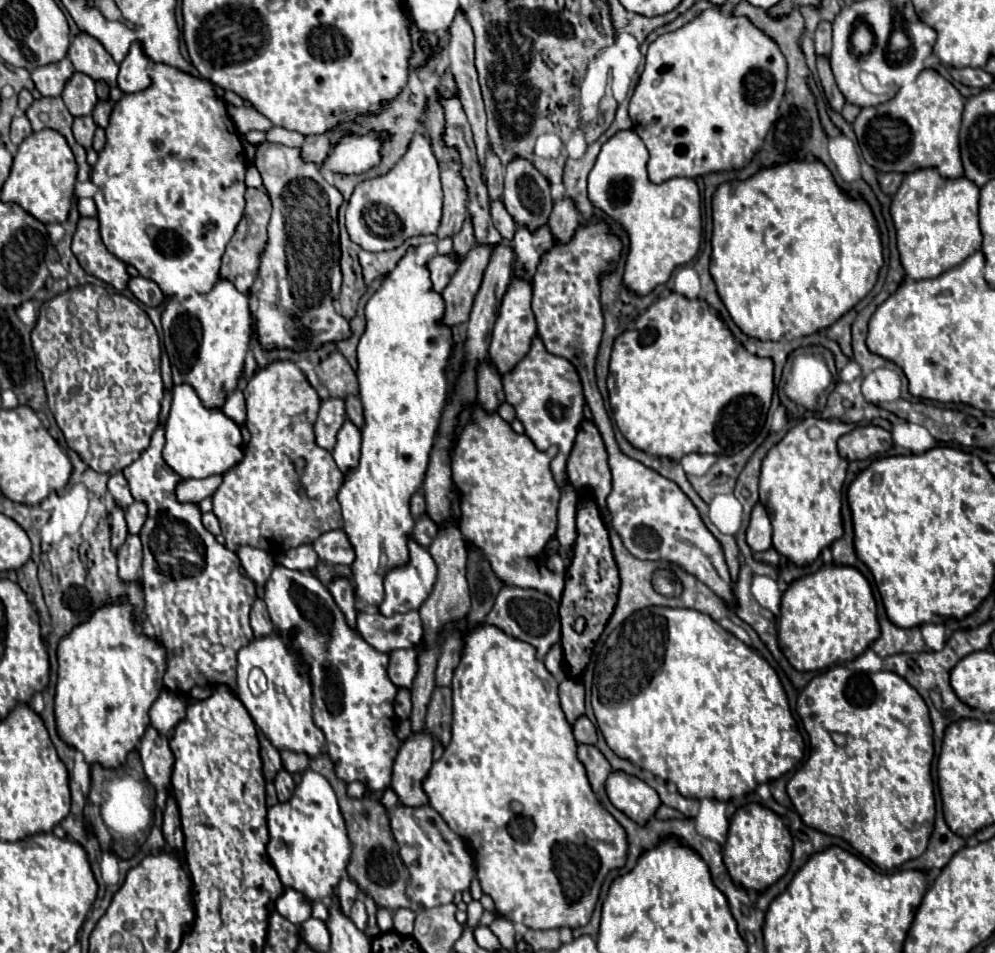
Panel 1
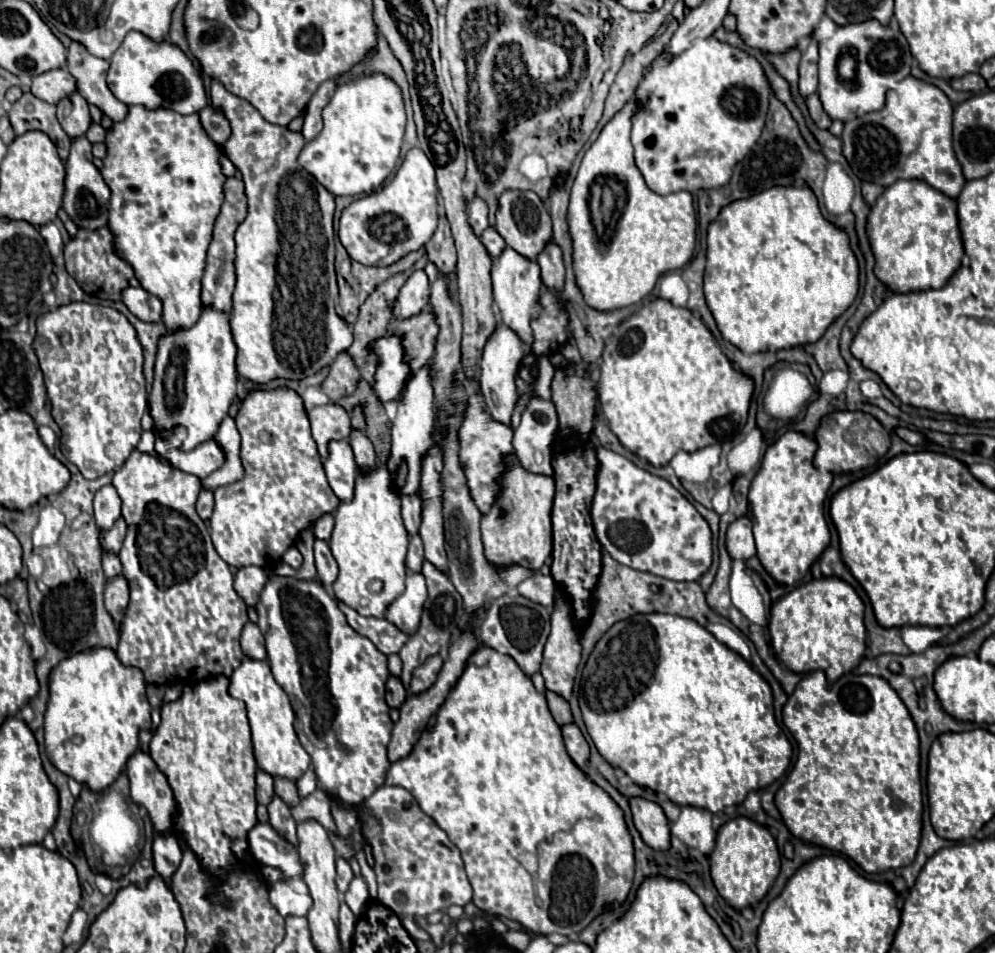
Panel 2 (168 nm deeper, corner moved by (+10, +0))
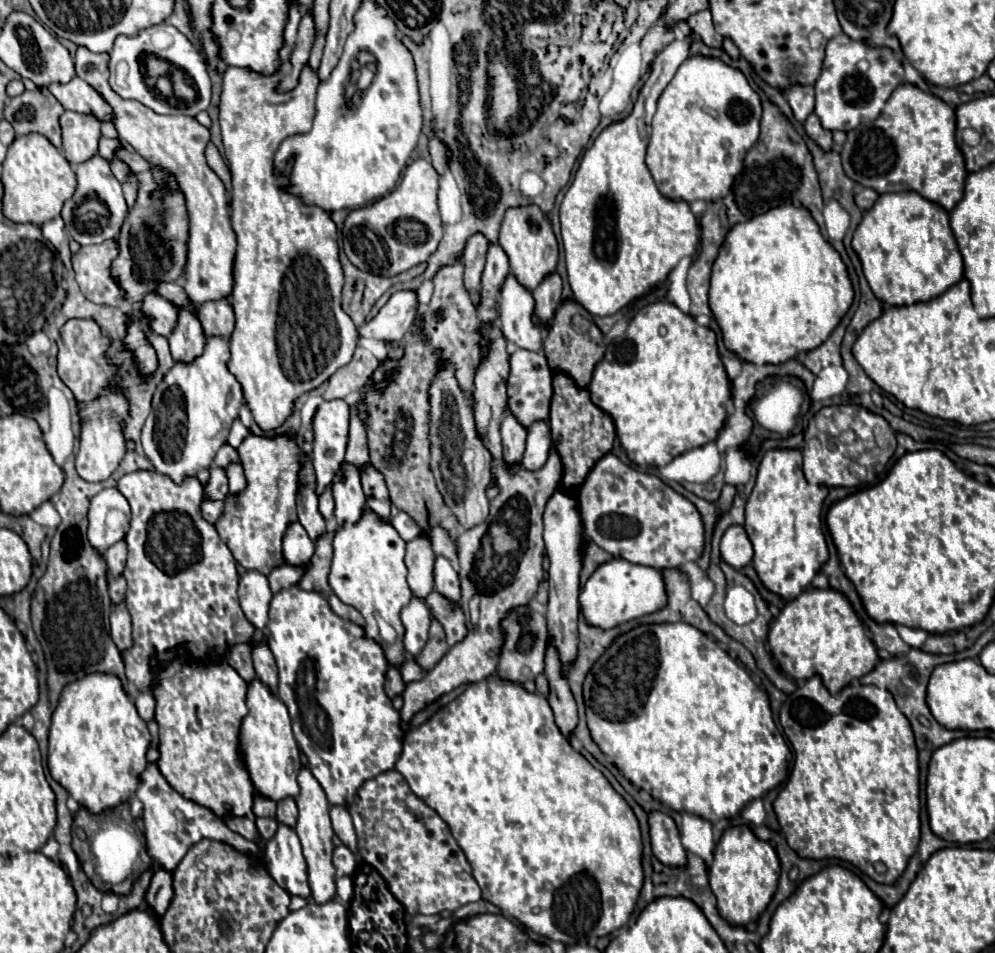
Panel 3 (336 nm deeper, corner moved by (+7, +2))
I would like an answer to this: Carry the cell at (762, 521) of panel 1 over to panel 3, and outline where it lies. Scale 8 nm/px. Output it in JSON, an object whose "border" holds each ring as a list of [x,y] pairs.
{"border":[[[730,526],[720,542],[720,552],[726,564],[734,566],[736,570],[744,568],[752,562],[754,548],[752,542],[744,530],[744,526]]]}

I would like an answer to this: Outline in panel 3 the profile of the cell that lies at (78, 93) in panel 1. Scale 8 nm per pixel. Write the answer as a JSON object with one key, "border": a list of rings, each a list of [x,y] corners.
{"border":[[[66,110],[60,118],[62,150],[68,162],[80,164],[98,152],[100,122],[92,114]]]}

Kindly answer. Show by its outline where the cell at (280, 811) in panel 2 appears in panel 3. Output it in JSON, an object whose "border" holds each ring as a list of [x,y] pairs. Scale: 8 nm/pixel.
{"border":[[[278,822],[274,838],[264,846],[264,866],[286,892],[310,898],[306,862],[294,828]]]}

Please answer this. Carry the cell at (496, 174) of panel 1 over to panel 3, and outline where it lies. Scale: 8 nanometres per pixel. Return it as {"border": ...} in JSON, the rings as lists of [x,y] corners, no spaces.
{"border":[[[476,232],[466,242],[462,260],[464,260],[464,284],[470,294],[480,292],[480,276],[484,270],[486,248],[488,248],[488,238],[482,232]]]}

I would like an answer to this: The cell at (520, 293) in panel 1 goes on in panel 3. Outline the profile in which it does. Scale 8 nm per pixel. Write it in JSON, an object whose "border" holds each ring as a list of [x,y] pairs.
{"border":[[[506,408],[504,412],[500,432],[504,444],[504,460],[508,460],[508,464],[520,464],[520,456],[524,454],[526,428],[518,422],[518,418],[510,412],[510,408]]]}

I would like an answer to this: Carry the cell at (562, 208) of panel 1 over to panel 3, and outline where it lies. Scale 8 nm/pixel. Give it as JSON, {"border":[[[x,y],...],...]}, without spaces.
{"border":[[[558,272],[548,274],[536,288],[534,288],[534,300],[536,300],[536,312],[534,320],[540,324],[546,324],[554,318],[556,308],[562,302],[562,278]]]}

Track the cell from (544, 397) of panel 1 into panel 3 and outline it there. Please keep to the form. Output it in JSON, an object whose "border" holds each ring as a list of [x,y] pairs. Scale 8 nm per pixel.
{"border":[[[536,420],[528,428],[528,440],[526,440],[524,456],[522,456],[522,466],[526,470],[542,468],[550,456],[550,448],[552,448],[550,424],[548,420]]]}

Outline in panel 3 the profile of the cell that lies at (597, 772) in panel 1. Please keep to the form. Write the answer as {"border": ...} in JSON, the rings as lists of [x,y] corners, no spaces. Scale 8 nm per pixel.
{"border":[[[546,648],[546,674],[550,680],[548,702],[554,710],[554,718],[560,732],[570,740],[574,728],[578,726],[576,702],[568,688],[568,682],[560,676],[560,660],[556,660],[556,652],[552,652],[552,648]]]}

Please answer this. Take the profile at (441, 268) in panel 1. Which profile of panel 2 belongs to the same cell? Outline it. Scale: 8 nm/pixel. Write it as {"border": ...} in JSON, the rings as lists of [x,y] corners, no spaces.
{"border":[[[417,270],[409,276],[409,280],[399,290],[395,302],[395,318],[405,320],[413,314],[419,314],[429,304],[429,282],[423,270]]]}

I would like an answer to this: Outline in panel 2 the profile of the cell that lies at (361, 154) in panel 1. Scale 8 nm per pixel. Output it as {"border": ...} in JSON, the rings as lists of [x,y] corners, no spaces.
{"border":[[[383,72],[343,82],[321,112],[321,118],[323,130],[313,142],[305,144],[299,164],[333,196],[359,196],[379,190],[397,166],[407,124],[405,102],[397,82]]]}

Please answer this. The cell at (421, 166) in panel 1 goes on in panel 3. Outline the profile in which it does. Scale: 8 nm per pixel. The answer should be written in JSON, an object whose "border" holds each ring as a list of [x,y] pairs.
{"border":[[[426,158],[414,160],[400,184],[384,198],[356,208],[348,214],[342,230],[344,252],[364,272],[380,276],[396,276],[420,262],[436,250],[442,238],[442,220],[438,212],[438,172]]]}

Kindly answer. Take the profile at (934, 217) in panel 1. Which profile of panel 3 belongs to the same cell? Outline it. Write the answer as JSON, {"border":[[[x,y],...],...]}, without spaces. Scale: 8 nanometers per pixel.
{"border":[[[892,192],[882,194],[876,204],[866,210],[862,222],[858,224],[854,232],[852,246],[856,254],[860,256],[864,276],[872,288],[872,292],[888,302],[888,304],[914,304],[916,300],[930,300],[932,296],[940,296],[946,292],[952,284],[960,282],[964,278],[964,260],[958,250],[956,238],[950,228],[950,216],[948,212],[924,196],[916,192]]]}

